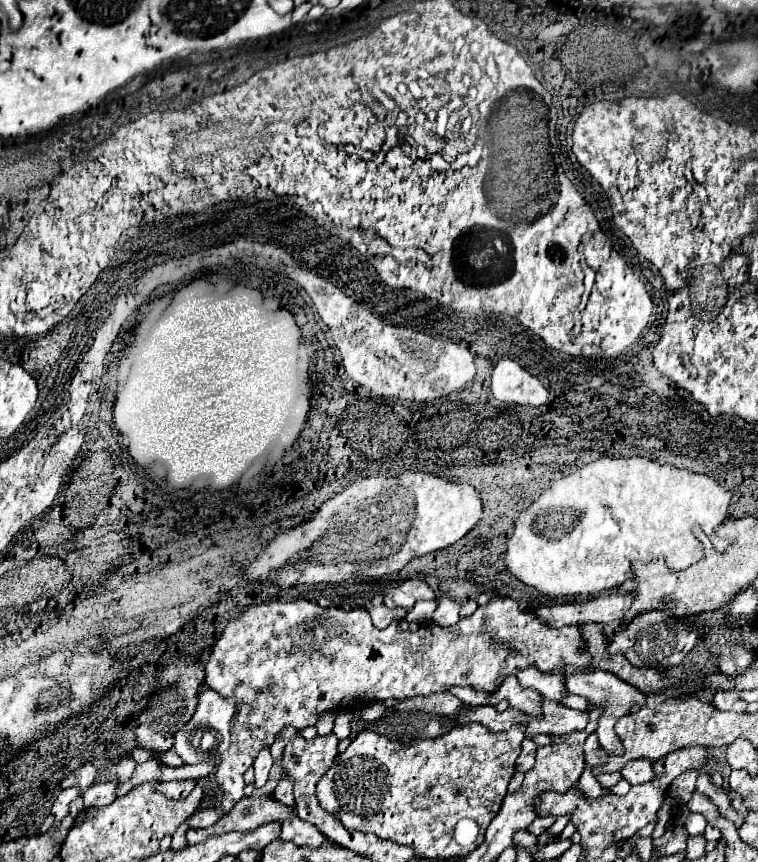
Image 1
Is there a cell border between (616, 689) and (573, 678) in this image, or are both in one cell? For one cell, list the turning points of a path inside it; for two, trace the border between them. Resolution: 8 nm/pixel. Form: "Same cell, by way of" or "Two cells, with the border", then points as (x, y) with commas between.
Same cell, by way of (615, 684)

